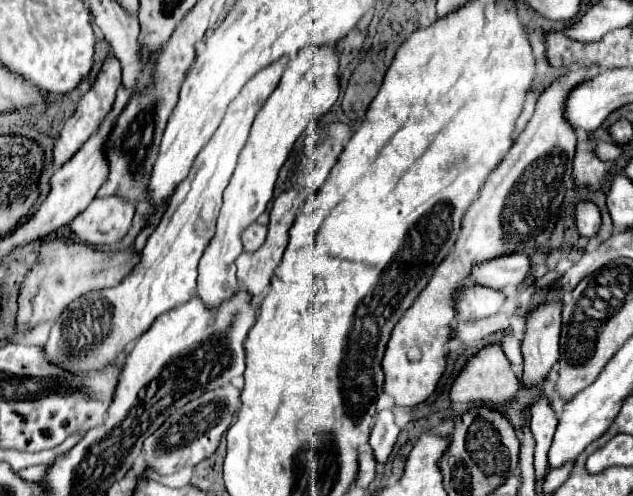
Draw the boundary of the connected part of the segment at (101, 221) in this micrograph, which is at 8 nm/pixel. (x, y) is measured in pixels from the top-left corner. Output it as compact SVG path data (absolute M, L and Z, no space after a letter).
M115 196L95 198L75 220L69 224L73 236L83 244L103 248L119 242L131 228L135 206Z

